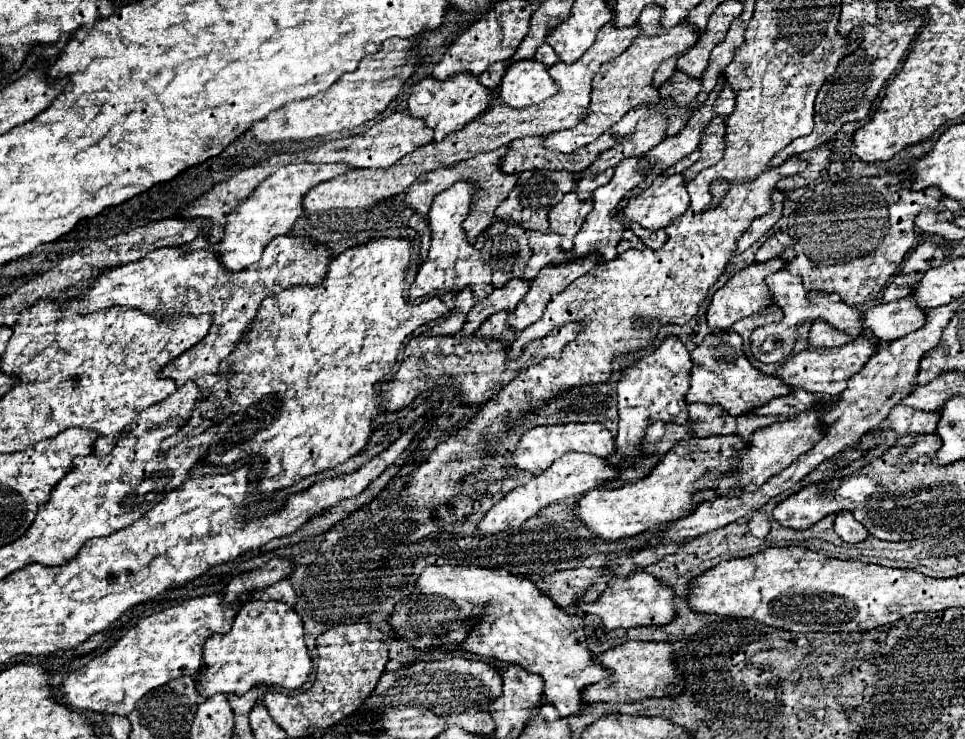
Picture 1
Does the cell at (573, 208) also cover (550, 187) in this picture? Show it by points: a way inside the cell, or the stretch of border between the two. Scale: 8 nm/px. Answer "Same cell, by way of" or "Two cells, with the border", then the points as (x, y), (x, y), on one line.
Two cells, with the border (549, 233), (548, 212), (556, 204), (559, 204), (568, 192), (573, 192), (574, 190)

